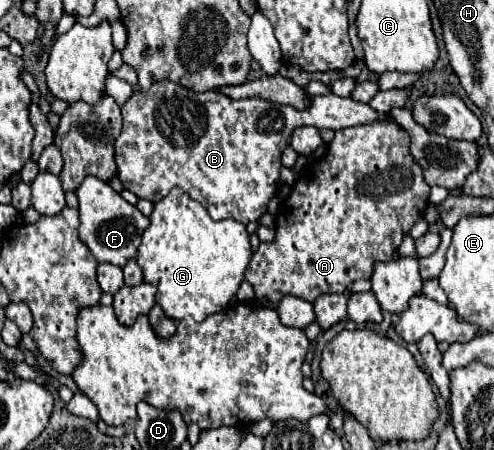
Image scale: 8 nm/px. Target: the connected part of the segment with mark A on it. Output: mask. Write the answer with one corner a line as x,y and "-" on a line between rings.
391,119
335,131
327,153
297,175
285,207
281,203
275,215
275,241
261,243
247,267
245,279
253,285
257,301
267,299
277,305
289,293
313,303
321,293
345,293
349,283
369,279
375,261
391,261
411,225
423,217
429,205
431,187
423,179
423,169
411,157
409,143
409,133

